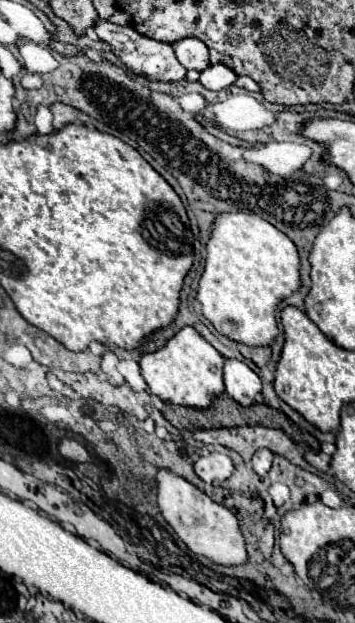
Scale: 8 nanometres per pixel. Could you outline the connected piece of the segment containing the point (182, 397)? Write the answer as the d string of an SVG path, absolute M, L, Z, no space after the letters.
M182 327L160 349L144 353L140 359L140 371L150 393L158 395L162 401L198 409L208 407L212 397L224 391L222 367L224 357L194 327Z

